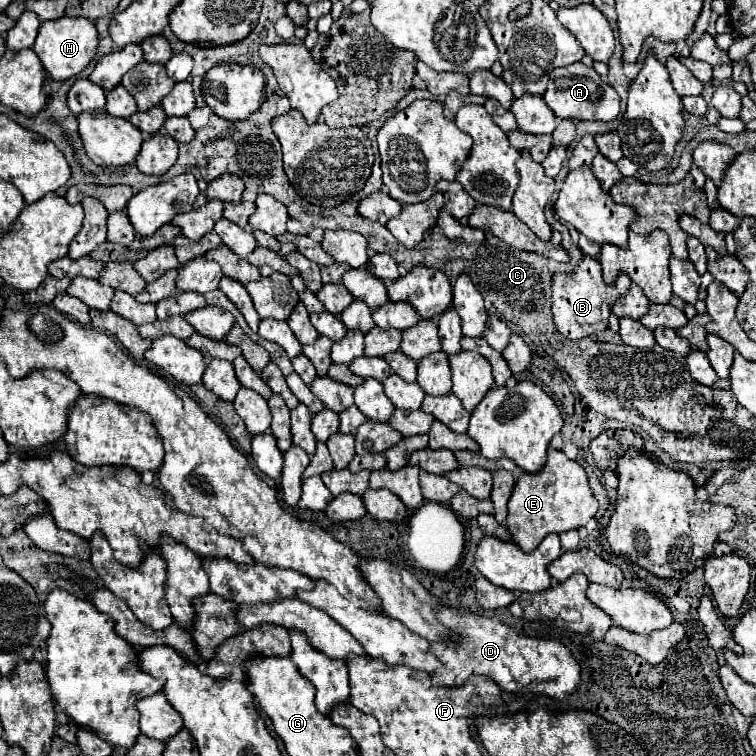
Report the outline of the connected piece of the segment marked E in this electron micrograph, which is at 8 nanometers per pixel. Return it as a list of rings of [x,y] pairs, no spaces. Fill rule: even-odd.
[[[548,449],[548,461],[540,473],[522,473],[516,481],[514,493],[508,501],[508,519],[506,527],[512,535],[512,541],[522,551],[532,551],[548,533],[564,533],[570,529],[584,527],[598,511],[598,501],[594,499],[586,471],[570,461],[562,451]]]

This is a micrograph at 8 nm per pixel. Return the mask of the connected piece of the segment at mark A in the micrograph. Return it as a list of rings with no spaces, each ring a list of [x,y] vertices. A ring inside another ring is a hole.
[[[572,63],[552,71],[548,89],[542,97],[554,111],[554,115],[560,119],[584,119],[584,121],[608,123],[614,121],[620,113],[618,93],[606,81],[602,81],[592,67],[586,67],[584,63]]]

